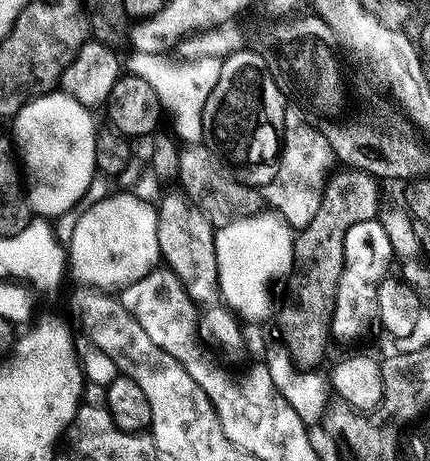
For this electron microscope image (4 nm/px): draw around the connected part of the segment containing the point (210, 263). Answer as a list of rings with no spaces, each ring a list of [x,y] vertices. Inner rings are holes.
[[[184,192],[169,193],[161,202],[156,202],[157,211],[157,238],[159,239],[159,251],[161,252],[164,264],[183,283],[183,287],[189,296],[194,299],[205,299],[218,294],[217,287],[217,256],[215,255],[215,226],[199,207]]]

